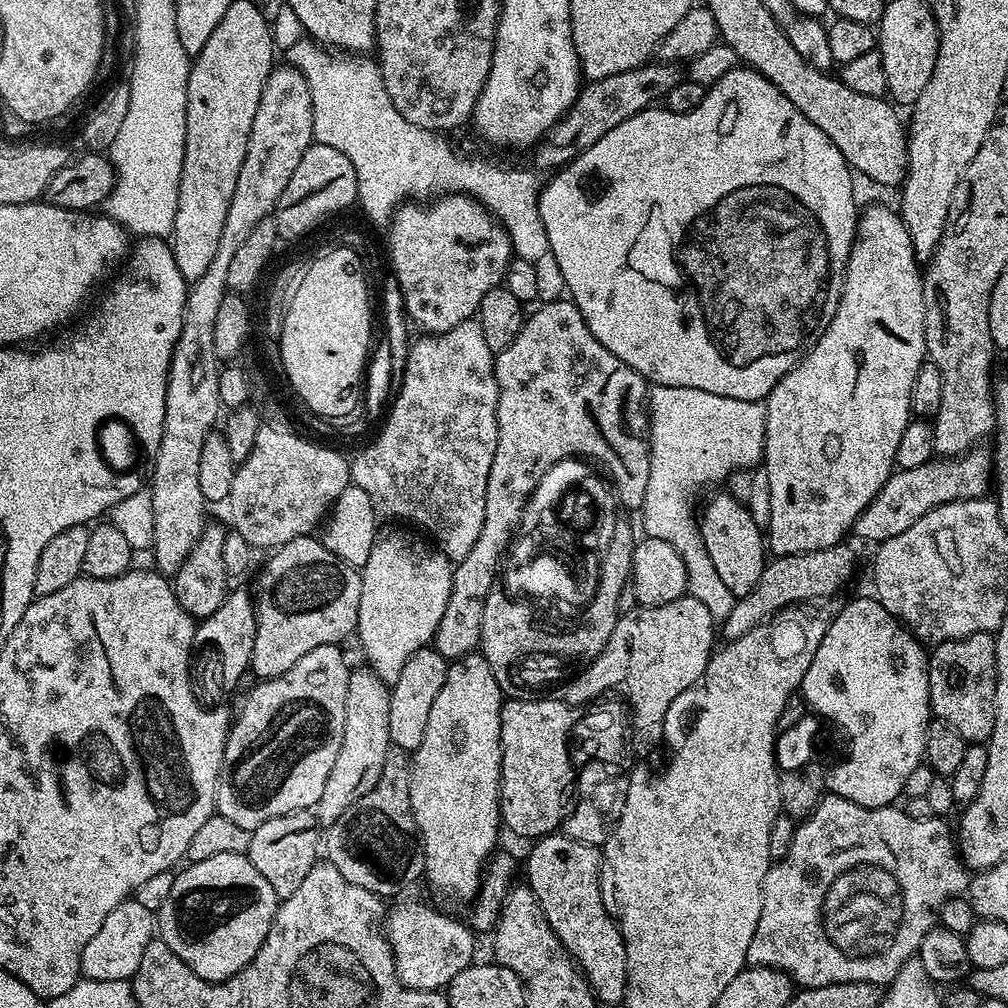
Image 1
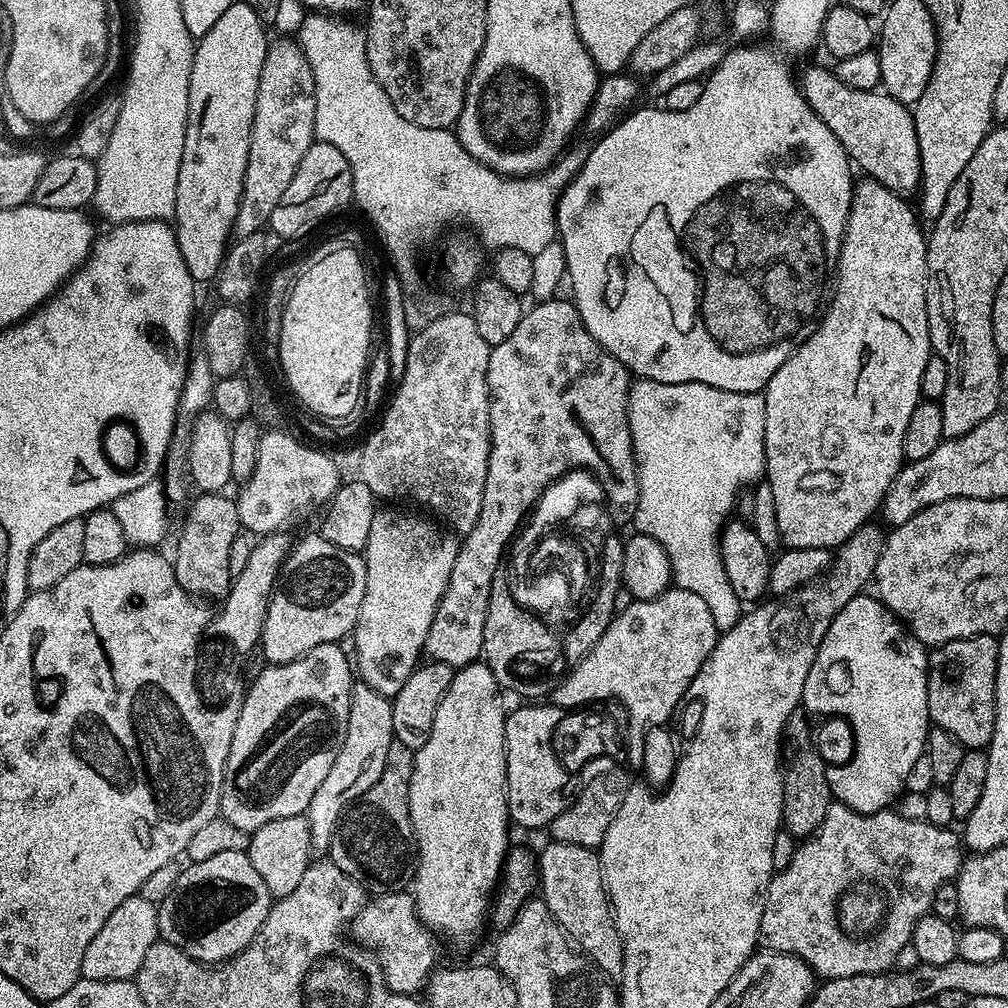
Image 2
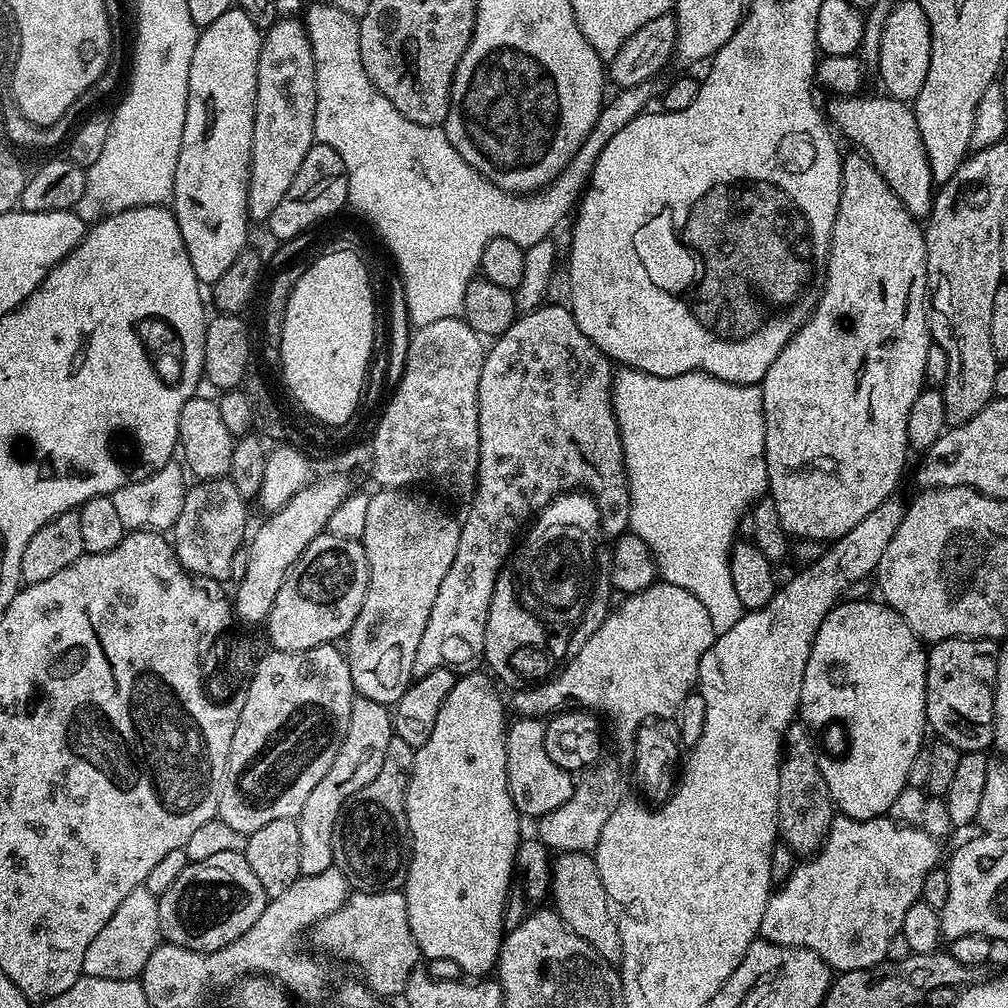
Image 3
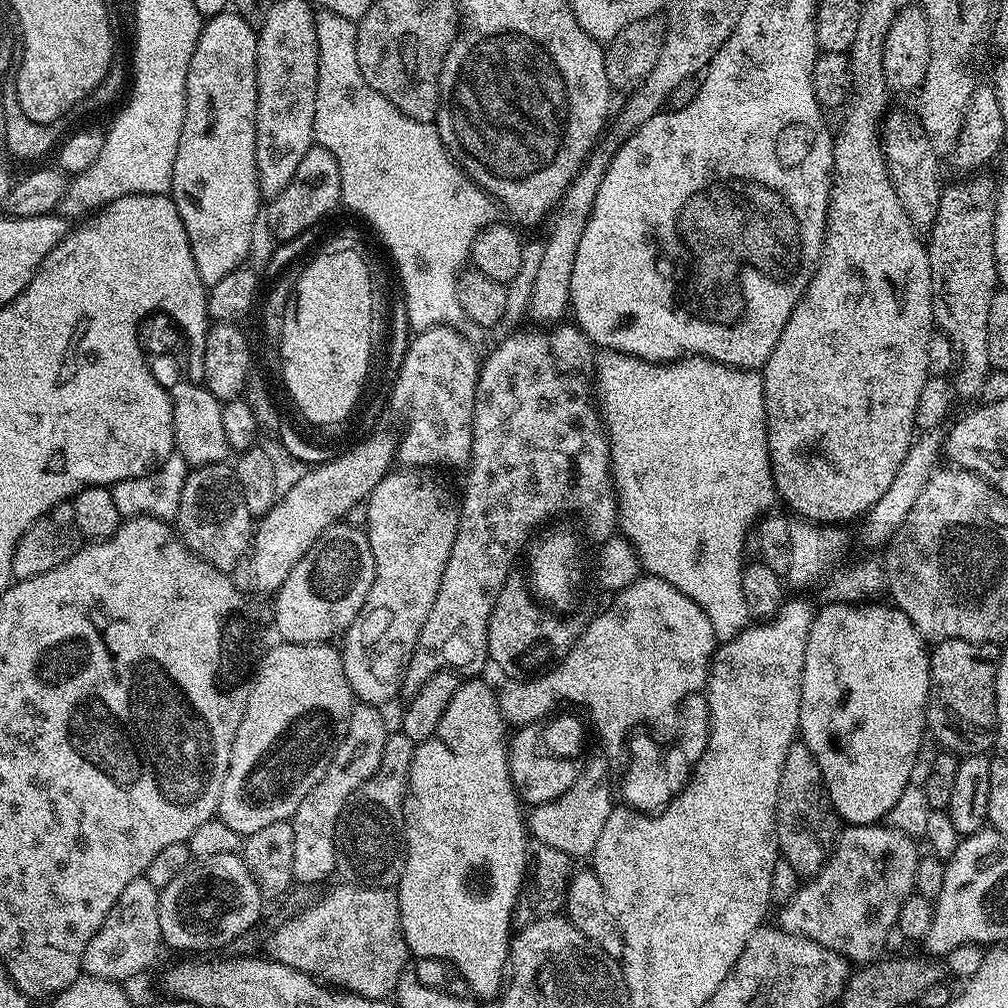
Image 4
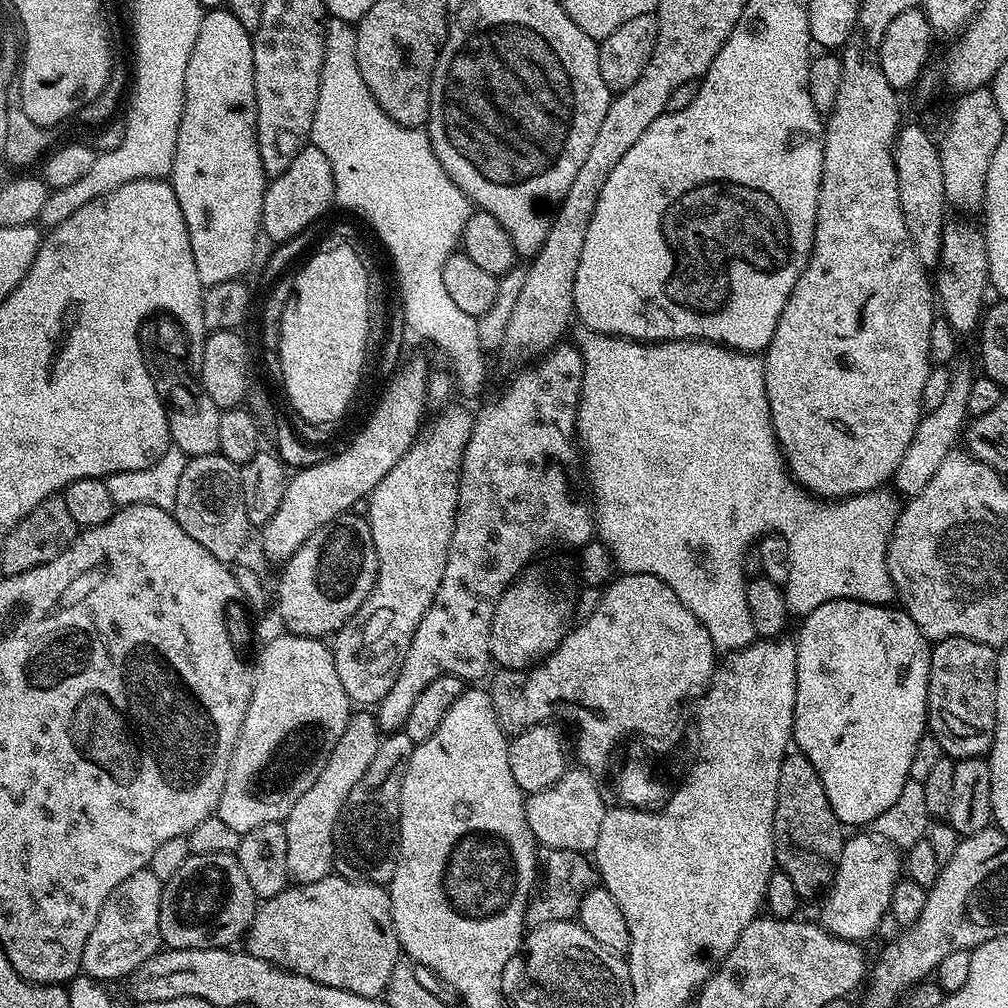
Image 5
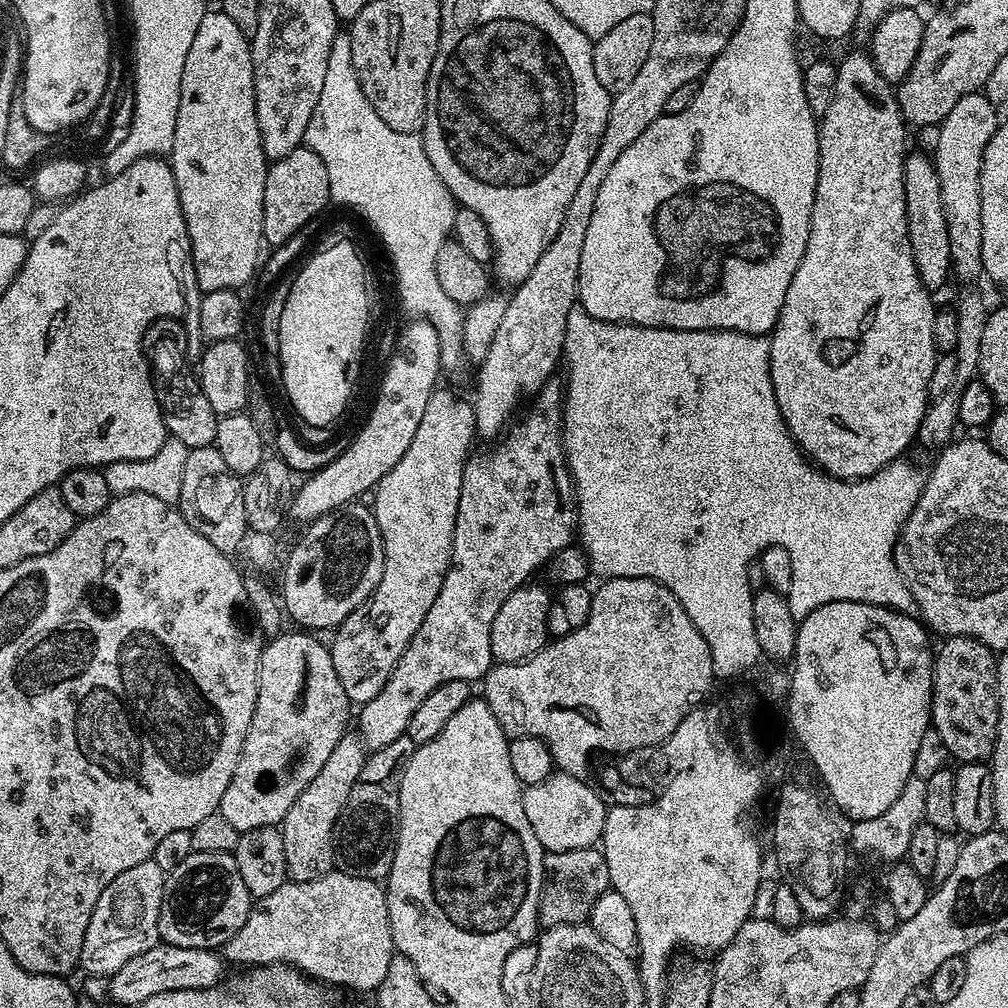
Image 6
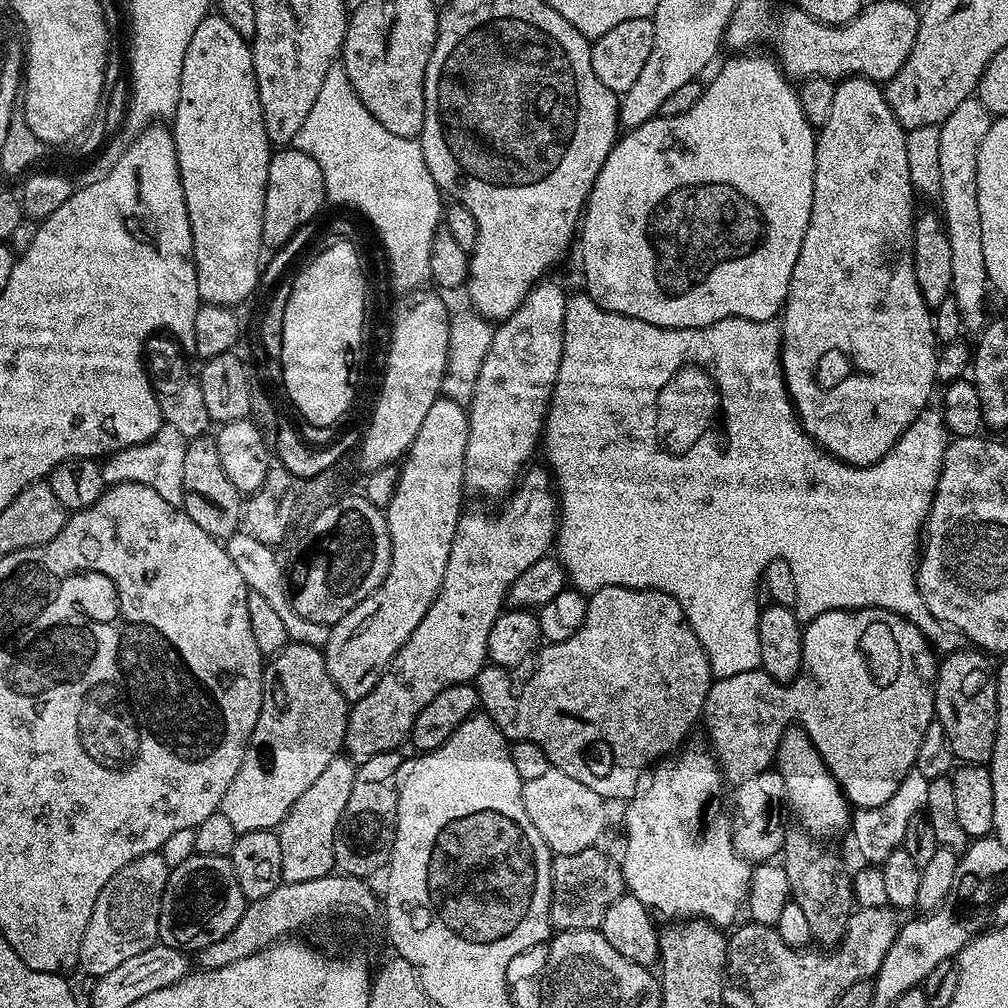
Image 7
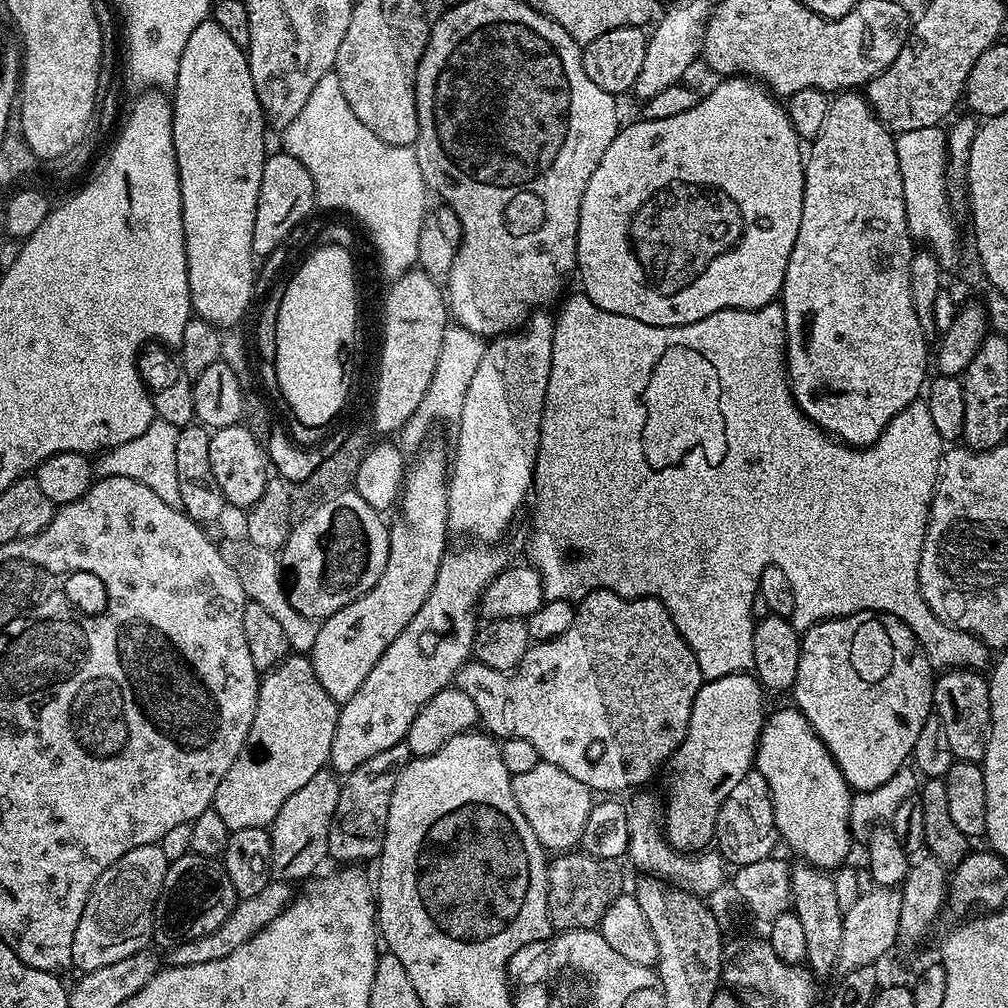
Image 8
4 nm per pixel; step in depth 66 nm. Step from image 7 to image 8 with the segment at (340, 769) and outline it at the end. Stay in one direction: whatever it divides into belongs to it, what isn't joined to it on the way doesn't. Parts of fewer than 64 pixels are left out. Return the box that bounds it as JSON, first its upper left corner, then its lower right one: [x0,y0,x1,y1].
[270,770,341,882]

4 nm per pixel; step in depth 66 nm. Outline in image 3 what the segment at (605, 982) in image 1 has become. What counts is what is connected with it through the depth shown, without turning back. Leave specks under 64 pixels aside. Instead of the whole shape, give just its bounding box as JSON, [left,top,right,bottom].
[551,854,622,962]

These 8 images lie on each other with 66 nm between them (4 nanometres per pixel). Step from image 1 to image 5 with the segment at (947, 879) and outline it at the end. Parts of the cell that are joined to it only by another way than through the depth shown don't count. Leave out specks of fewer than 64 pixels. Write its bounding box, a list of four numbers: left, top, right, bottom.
[818,830,902,942]

